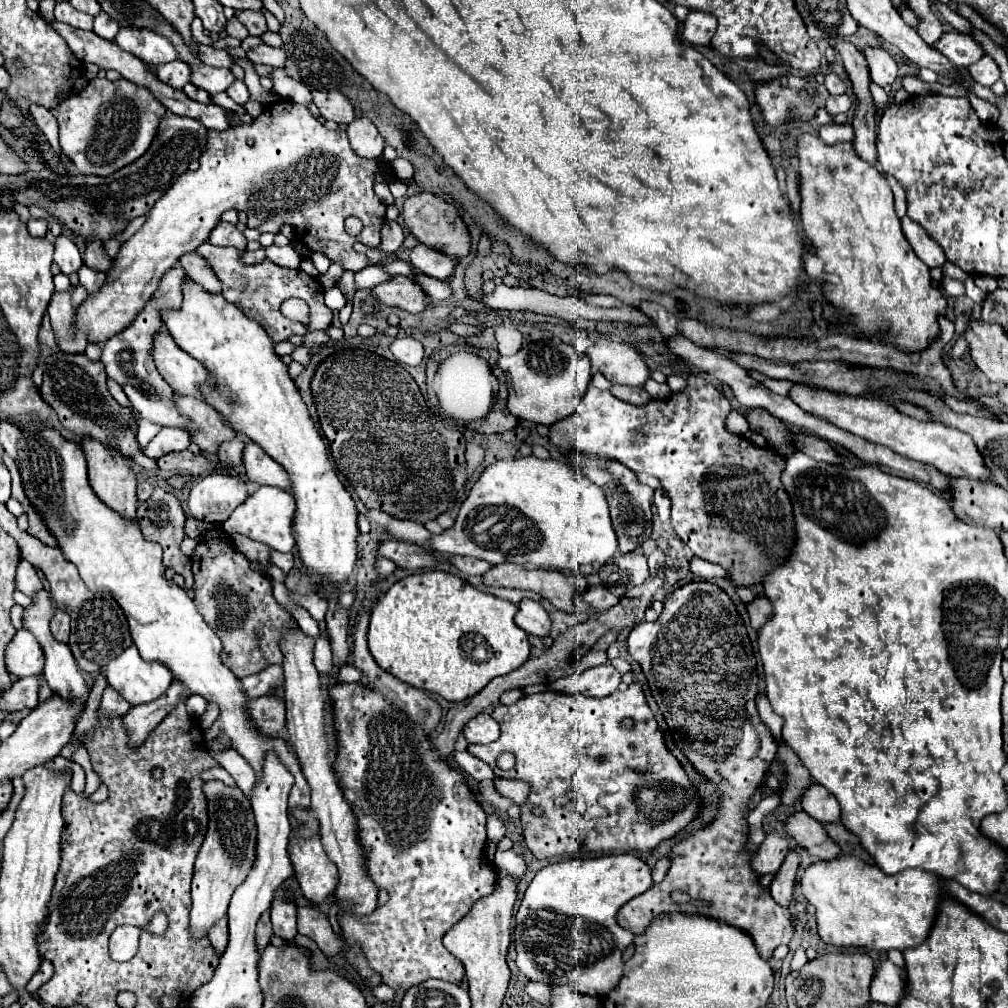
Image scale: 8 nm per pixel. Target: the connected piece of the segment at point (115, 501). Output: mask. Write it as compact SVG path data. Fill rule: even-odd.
M82 438L82 450L86 452L88 460L88 474L90 474L90 486L96 492L96 496L108 504L112 510L120 512L122 516L136 518L136 474L132 472L130 460L122 458L118 450L110 450L110 446L102 446L102 442L94 442L94 438Z

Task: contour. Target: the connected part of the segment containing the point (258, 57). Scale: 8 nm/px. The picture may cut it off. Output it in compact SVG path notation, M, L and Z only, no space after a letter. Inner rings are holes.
M256 46L252 50L246 52L246 58L252 62L252 64L268 64L268 66L284 66L284 60L286 60L286 54L282 48L272 48L272 46Z

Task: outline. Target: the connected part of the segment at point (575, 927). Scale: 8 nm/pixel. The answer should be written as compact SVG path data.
M612 854L598 858L573 857L542 868L530 882L522 904L516 912L516 964L530 980L540 980L550 986L572 984L576 990L598 996L606 996L622 976L622 952L632 944L634 934L618 926L616 912L632 900L644 894L652 886L652 874L648 864L634 854Z

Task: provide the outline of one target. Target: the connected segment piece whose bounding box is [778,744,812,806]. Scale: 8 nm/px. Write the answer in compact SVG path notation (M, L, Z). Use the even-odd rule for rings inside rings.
M780 744L778 750L780 760L786 764L786 788L782 790L782 802L786 806L790 806L794 800L798 800L804 790L810 786L810 774L806 772L806 768L802 766L798 754L794 754L794 750L790 750L790 746Z

